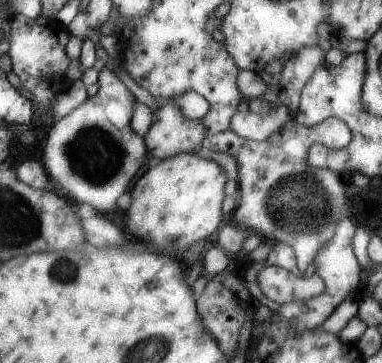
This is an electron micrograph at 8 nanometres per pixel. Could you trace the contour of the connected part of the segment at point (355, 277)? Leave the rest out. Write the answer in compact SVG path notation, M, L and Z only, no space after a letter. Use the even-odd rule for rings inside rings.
M350 217L344 218L342 222L337 224L337 230L334 236L326 242L325 247L316 254L314 263L318 266L318 275L322 277L325 284L325 291L317 297L306 299L305 301L291 302L291 303L277 303L268 299L260 288L259 282L256 281L258 271L272 266L272 264L278 264L280 262L288 262L290 254L294 254L294 249L291 246L275 243L270 249L266 260L262 262L252 262L244 273L244 282L247 289L251 292L251 295L256 300L258 305L268 306L273 312L277 312L281 317L289 320L296 329L299 331L307 330L314 331L316 328L320 328L322 323L336 310L336 307L351 293L357 294L360 290L361 279L363 278L363 268L358 263L358 258L354 255L352 249L352 238L356 234L356 225L354 220L350 220ZM324 270L323 273L321 271Z

